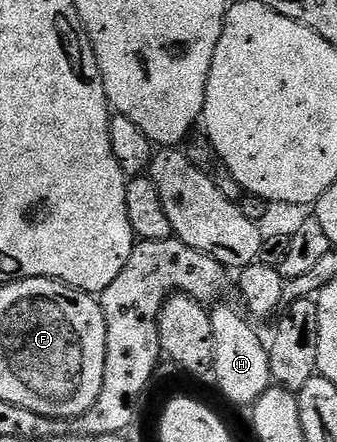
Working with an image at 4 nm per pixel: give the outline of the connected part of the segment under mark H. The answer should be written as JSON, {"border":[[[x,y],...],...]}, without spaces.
{"border":[[[216,305],[210,311],[213,336],[215,337],[213,375],[215,374],[215,382],[219,385],[220,392],[233,405],[250,408],[273,385],[267,346],[264,339],[263,342],[259,339],[258,332],[250,326],[252,323],[242,313],[239,315],[237,311],[230,310],[229,307],[223,305]]]}

